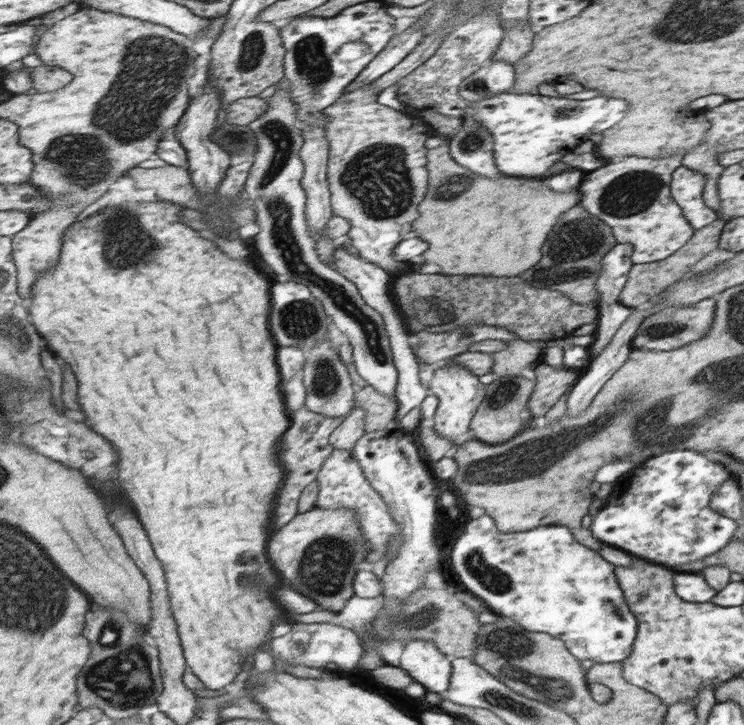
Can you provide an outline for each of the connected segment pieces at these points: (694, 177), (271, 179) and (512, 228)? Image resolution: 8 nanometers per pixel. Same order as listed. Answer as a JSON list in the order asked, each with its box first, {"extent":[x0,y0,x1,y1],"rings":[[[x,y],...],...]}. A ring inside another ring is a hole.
[{"extent":[672,165,718,230],"rings":[[[680,165],[672,172],[672,198],[682,208],[684,218],[694,230],[705,228],[718,218],[718,214],[703,198],[704,183],[706,176],[698,174],[696,170],[690,170],[688,166]]]},{"extent":[246,78,399,400],"rings":[[[288,78],[277,84],[280,90],[270,99],[270,111],[262,115],[250,128],[260,138],[260,149],[249,174],[246,203],[257,208],[256,222],[262,226],[258,235],[258,248],[264,260],[282,278],[308,286],[322,303],[324,312],[350,341],[356,372],[376,391],[396,400],[399,371],[394,362],[390,334],[382,315],[364,301],[358,288],[345,275],[322,262],[317,242],[311,232],[308,216],[308,193],[303,185],[306,163],[302,157],[306,138],[298,116],[298,103],[292,97],[294,82]]]},{"extent":[412,140,582,276],"rings":[[[448,140],[428,151],[427,170],[432,182],[428,198],[420,204],[420,222],[412,226],[412,232],[428,244],[426,252],[420,254],[422,264],[436,264],[440,274],[450,276],[490,276],[490,272],[492,276],[518,276],[526,272],[542,258],[540,250],[560,214],[575,208],[582,197],[580,190],[556,194],[544,186],[544,180],[504,178],[504,182],[492,182],[452,159]],[[456,176],[463,177],[457,183],[442,186]]]}]

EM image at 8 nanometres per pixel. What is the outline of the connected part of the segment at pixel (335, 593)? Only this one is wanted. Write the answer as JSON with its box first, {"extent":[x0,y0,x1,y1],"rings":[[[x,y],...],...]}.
{"extent":[269,508,368,612],"rings":[[[314,508],[304,514],[299,513],[290,524],[275,532],[269,545],[269,554],[276,569],[283,575],[289,586],[294,586],[298,592],[316,600],[318,609],[340,612],[346,601],[354,594],[354,584],[359,564],[368,555],[368,544],[364,542],[358,516],[350,508],[324,510]]]}

